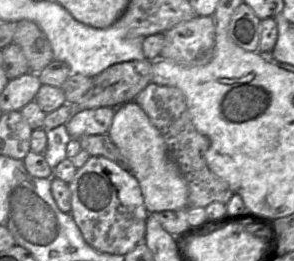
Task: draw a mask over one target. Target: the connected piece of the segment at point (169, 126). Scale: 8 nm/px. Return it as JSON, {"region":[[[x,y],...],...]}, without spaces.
{"region":[[[150,82],[134,101],[160,132],[166,144],[169,158],[184,177],[188,186],[188,208],[206,208],[213,202],[226,205],[234,193],[228,184],[207,166],[205,154],[210,147],[210,141],[199,133],[192,123],[183,92],[177,87],[160,86]]]}

